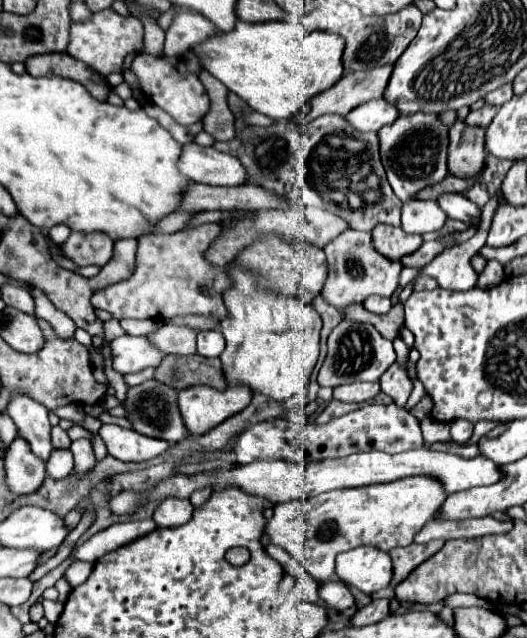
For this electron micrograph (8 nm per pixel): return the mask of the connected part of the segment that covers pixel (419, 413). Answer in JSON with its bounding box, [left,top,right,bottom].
[410,395,433,421]

